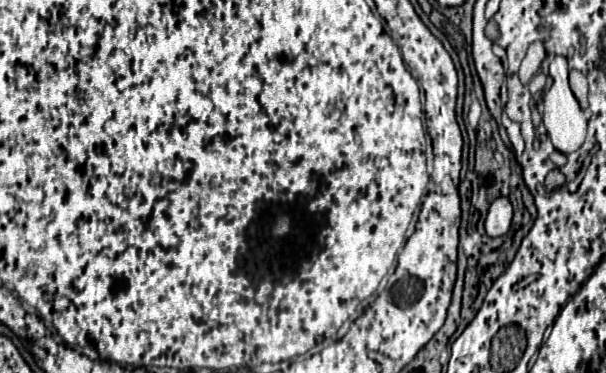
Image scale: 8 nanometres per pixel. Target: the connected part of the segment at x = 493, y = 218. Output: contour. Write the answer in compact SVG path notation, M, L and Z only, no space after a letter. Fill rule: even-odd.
M496 197L490 203L490 209L488 209L486 233L490 237L506 235L510 231L510 227L512 227L512 215L514 215L514 209L512 209L510 199L508 197Z

